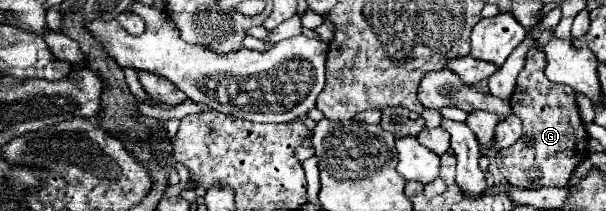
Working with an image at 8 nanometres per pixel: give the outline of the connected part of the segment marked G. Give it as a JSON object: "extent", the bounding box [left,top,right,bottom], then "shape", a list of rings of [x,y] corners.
{"extent":[495,47,587,189],"shape":[[[531,47],[525,55],[525,67],[517,77],[515,93],[511,95],[511,109],[523,121],[523,137],[495,155],[497,167],[511,187],[539,189],[565,187],[575,167],[587,157],[587,131],[579,117],[575,91],[571,87],[545,79],[545,55]]]}

